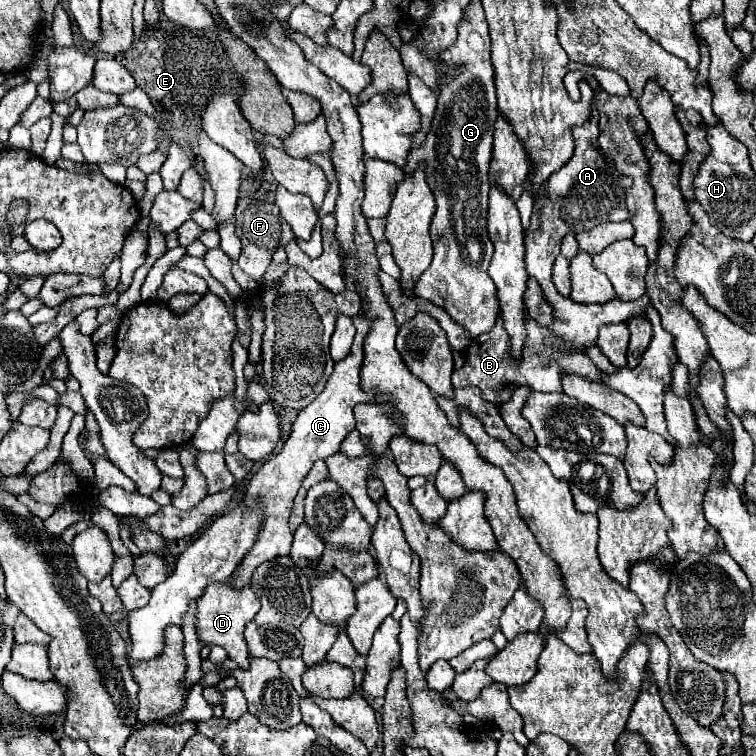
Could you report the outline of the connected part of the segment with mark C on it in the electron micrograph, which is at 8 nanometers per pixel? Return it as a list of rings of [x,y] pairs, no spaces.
[[[358,315],[353,320],[356,328],[353,345],[350,353],[338,361],[334,365],[334,373],[330,375],[324,391],[306,407],[298,413],[296,421],[292,423],[292,433],[286,439],[282,451],[278,451],[274,457],[270,457],[256,475],[252,475],[250,485],[246,487],[246,505],[264,505],[264,525],[262,531],[254,543],[254,547],[244,555],[240,567],[234,573],[234,585],[246,585],[254,573],[254,569],[264,563],[264,561],[272,561],[274,557],[280,555],[288,555],[290,553],[290,545],[292,545],[292,533],[288,529],[288,517],[290,517],[290,509],[292,509],[292,501],[298,493],[298,487],[302,483],[302,479],[306,477],[306,473],[312,469],[316,459],[326,459],[328,455],[334,455],[336,451],[340,451],[340,445],[344,441],[344,437],[354,429],[356,421],[354,421],[354,405],[358,403],[378,403],[378,401],[386,401],[388,395],[374,395],[374,393],[366,393],[360,387],[360,369],[362,369],[362,361],[364,361],[364,339],[370,333],[370,327],[374,323],[374,319],[368,319],[364,315]]]

